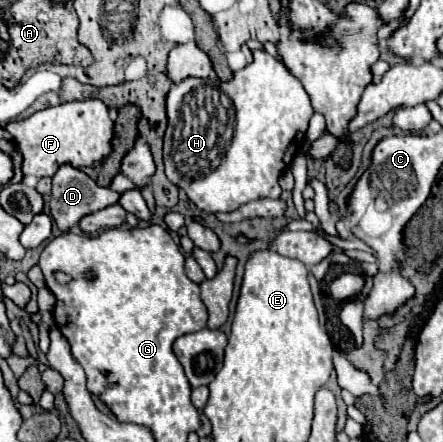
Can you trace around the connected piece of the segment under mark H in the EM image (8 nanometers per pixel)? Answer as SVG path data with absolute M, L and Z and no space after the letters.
M252 51L254 63L244 67L242 71L234 73L234 79L228 83L218 81L214 85L216 105L212 109L184 109L184 101L192 97L192 89L196 89L196 81L188 79L188 85L180 81L174 83L168 99L166 99L166 113L168 113L168 129L164 135L164 165L166 177L180 189L186 191L188 199L206 213L220 213L220 211L234 211L240 205L270 197L280 197L282 189L278 185L280 173L288 167L302 147L304 133L308 129L308 121L314 113L310 105L310 97L304 91L302 83L272 55L266 51Z

